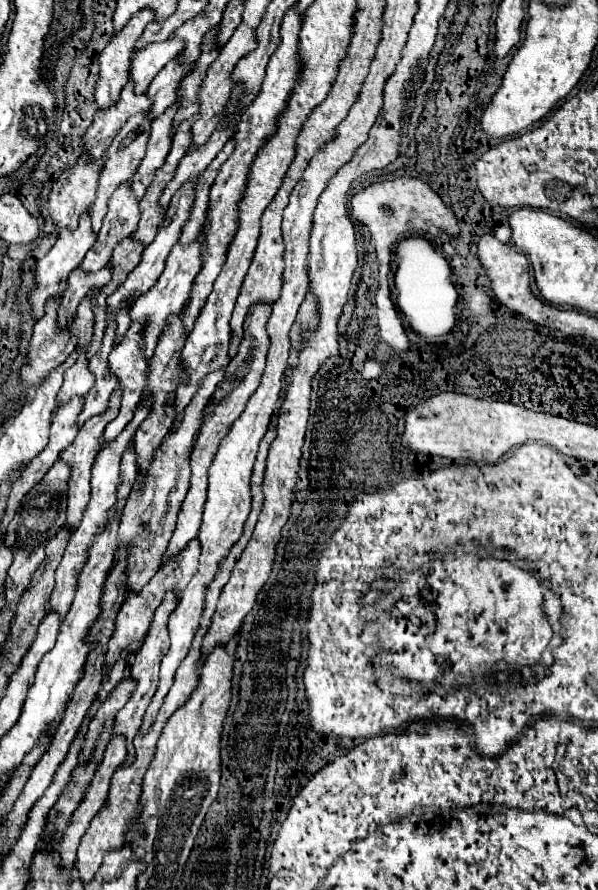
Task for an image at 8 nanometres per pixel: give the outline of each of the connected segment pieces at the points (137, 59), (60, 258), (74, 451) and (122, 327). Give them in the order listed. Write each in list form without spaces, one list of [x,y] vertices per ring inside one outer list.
[[[169,37],[159,43],[149,43],[147,47],[139,49],[133,55],[133,69],[131,69],[131,81],[135,81],[135,91],[145,93],[145,89],[151,85],[153,77],[161,71],[161,67],[171,61],[171,57],[179,55],[183,51],[183,41],[179,37]]]
[[[85,209],[83,211],[83,215],[79,217],[79,225],[77,225],[77,229],[63,229],[61,233],[59,233],[59,239],[57,239],[57,243],[53,245],[53,249],[43,257],[43,259],[39,259],[39,263],[37,263],[37,287],[31,291],[31,295],[29,295],[29,299],[31,299],[31,305],[33,305],[33,311],[35,311],[35,315],[37,317],[43,317],[43,313],[45,313],[45,303],[51,299],[51,297],[59,297],[59,295],[63,295],[63,289],[67,287],[67,277],[69,277],[69,273],[79,265],[79,261],[83,261],[83,257],[85,257],[85,253],[95,245],[95,241],[97,241],[97,233],[93,231],[93,227],[91,227],[91,217],[89,217],[89,209]]]
[[[117,387],[111,397],[109,397],[109,407],[105,413],[101,415],[95,415],[91,419],[87,419],[87,423],[79,429],[79,435],[75,437],[75,441],[61,453],[61,459],[67,459],[71,461],[71,489],[69,489],[69,509],[67,509],[67,523],[73,527],[73,525],[79,525],[79,517],[83,515],[83,509],[87,507],[87,501],[89,501],[89,477],[91,477],[91,465],[97,457],[97,453],[101,451],[103,447],[103,431],[107,427],[109,421],[113,421],[119,413],[119,407],[121,407],[121,397],[123,397],[123,387]]]
[[[121,309],[119,317],[117,317],[117,337],[115,337],[115,343],[123,339],[123,333],[127,333],[127,329],[129,329],[129,309]]]

